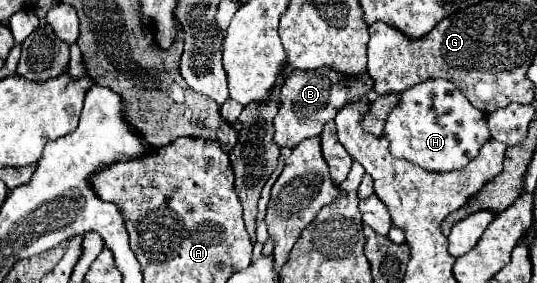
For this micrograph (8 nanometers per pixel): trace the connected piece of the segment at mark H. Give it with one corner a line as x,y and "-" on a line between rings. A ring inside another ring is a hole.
430,78
426,82
414,84
400,94
398,104
390,110
388,118
384,120
384,134
390,144
390,154
402,160
408,160
424,170
430,172
450,172
464,168
470,160
474,160
480,148
490,140
490,130
486,124
486,114
470,104
466,94
450,80
444,78

